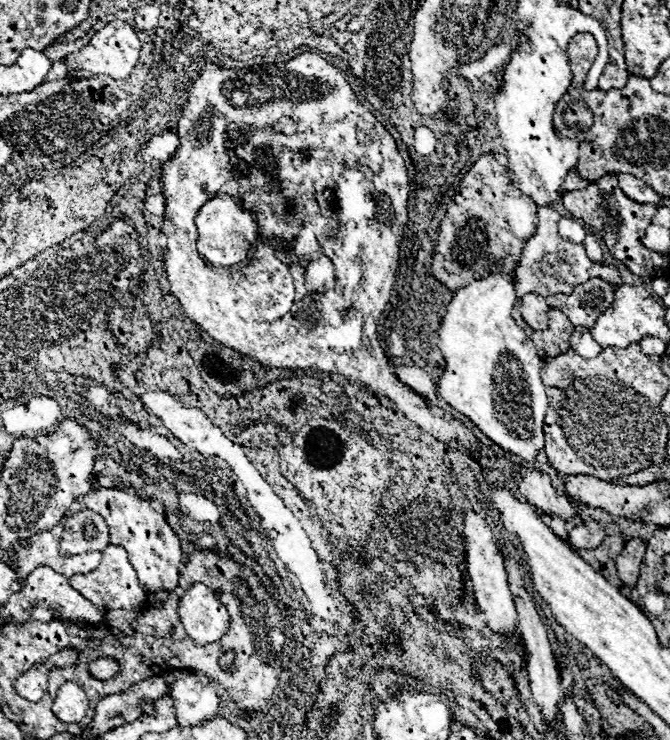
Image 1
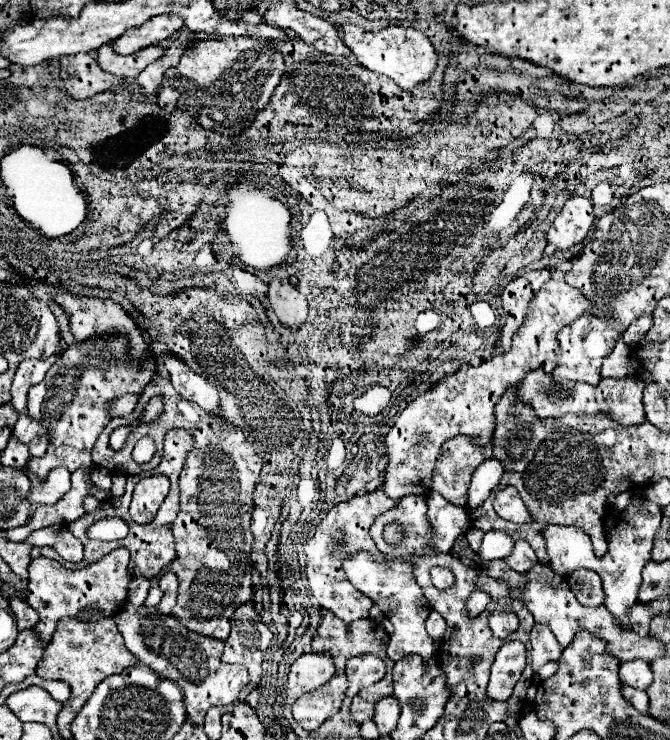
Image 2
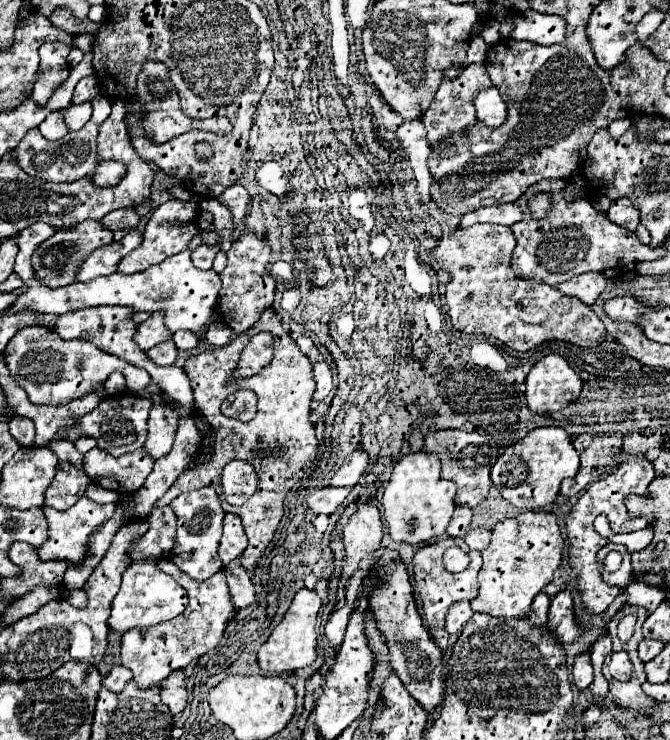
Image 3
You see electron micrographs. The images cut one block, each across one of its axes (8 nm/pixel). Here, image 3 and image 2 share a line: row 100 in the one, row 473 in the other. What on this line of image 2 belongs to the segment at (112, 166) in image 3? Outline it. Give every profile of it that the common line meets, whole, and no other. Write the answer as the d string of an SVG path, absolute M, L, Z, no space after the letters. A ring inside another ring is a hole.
M94 470L94 472L92 472L94 484L96 484L100 490L104 490L104 492L110 492L110 486L112 486L110 478L112 478L112 476L110 476L108 470Z

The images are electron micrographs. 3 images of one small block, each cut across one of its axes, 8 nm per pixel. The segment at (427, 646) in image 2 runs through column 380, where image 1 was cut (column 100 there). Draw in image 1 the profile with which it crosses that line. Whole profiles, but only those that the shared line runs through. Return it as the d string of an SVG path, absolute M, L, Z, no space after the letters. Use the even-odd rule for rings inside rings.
M110 544L104 554L102 554L102 562L100 566L90 572L90 574L74 574L70 580L70 586L74 590L78 590L86 600L90 600L92 604L96 604L100 610L108 612L114 608L124 608L124 610L140 610L142 602L146 602L146 592L140 588L138 576L134 574L134 568L128 560L128 554L122 546L114 546Z

